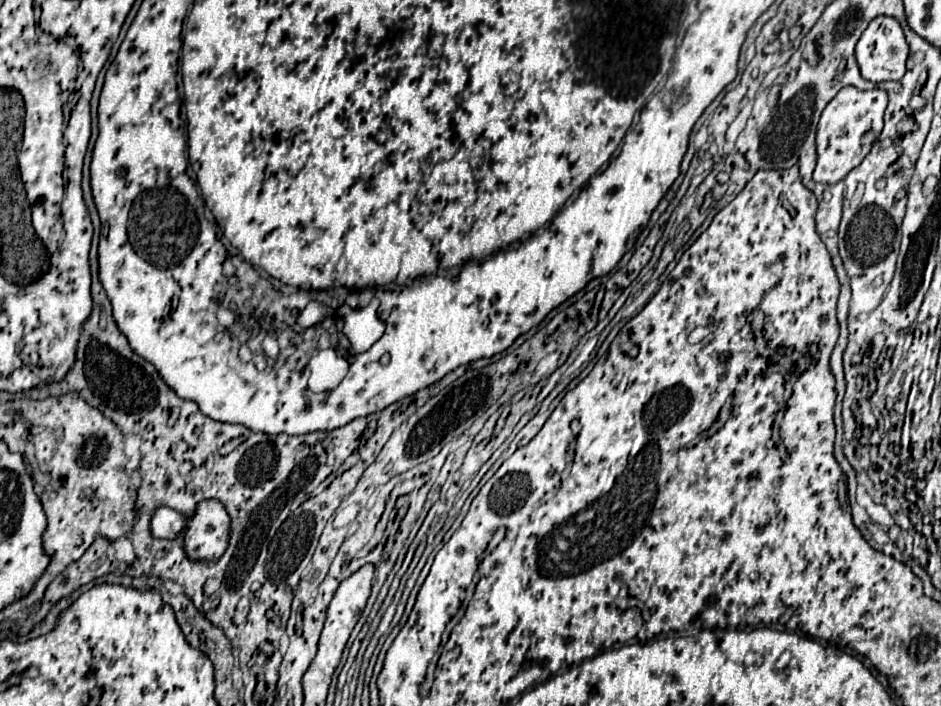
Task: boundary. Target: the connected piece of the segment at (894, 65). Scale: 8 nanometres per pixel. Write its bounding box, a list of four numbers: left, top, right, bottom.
[856,17,908,81]

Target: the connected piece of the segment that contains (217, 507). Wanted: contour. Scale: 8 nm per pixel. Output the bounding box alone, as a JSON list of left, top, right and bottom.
[190,501,230,561]

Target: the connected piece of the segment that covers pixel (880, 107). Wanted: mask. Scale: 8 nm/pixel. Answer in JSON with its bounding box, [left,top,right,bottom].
[814,87,888,183]

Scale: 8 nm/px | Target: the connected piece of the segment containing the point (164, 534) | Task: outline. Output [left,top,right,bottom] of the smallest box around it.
[150,507,184,539]

